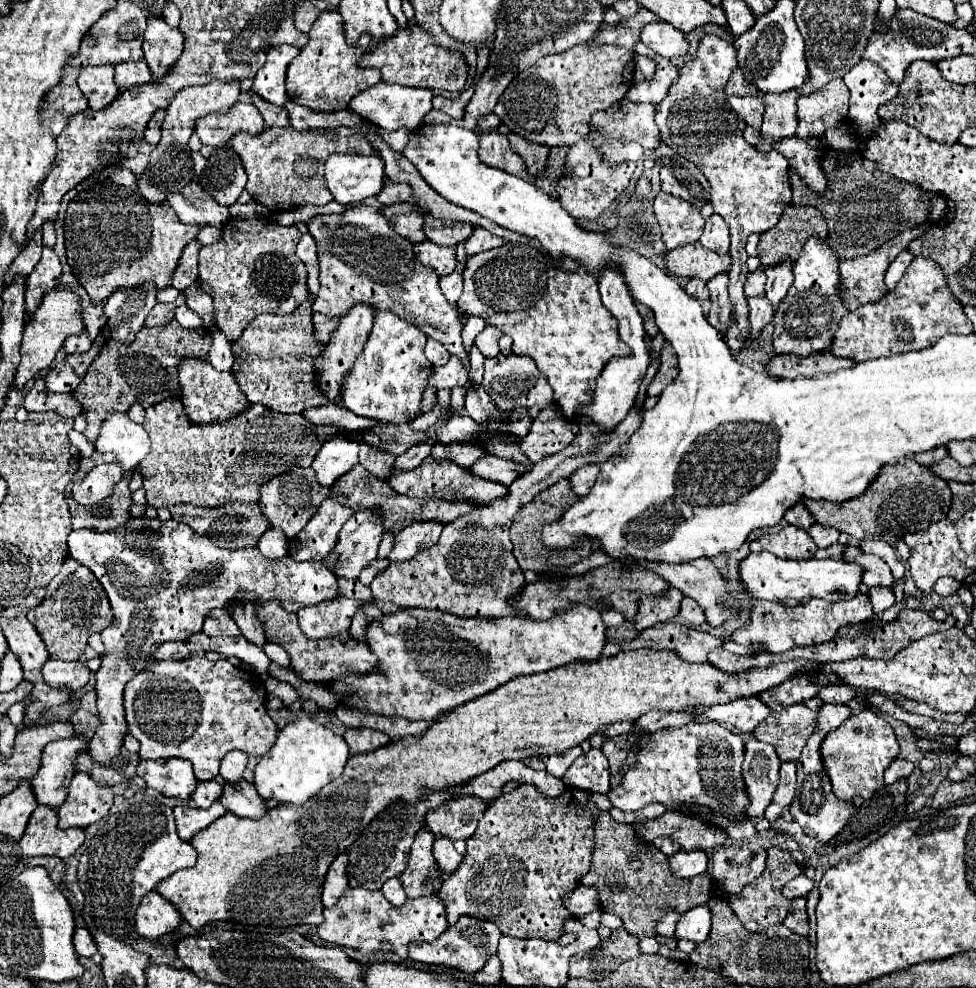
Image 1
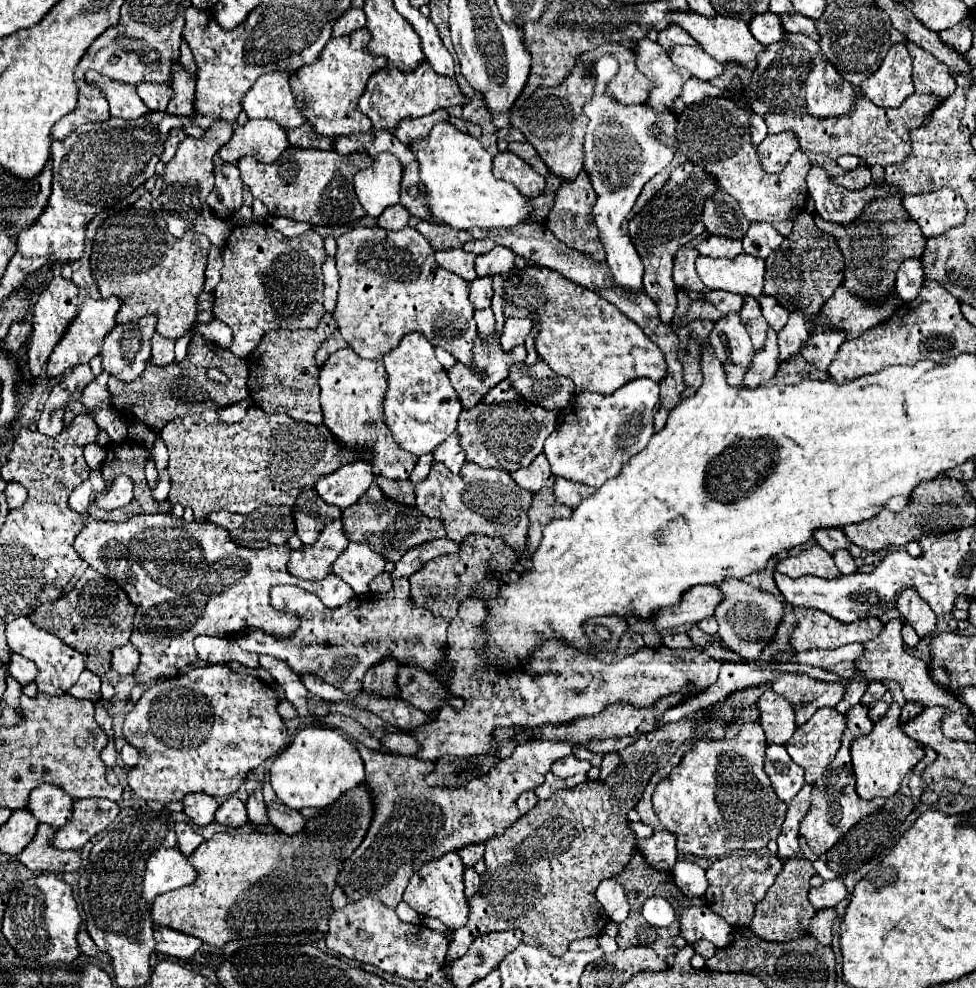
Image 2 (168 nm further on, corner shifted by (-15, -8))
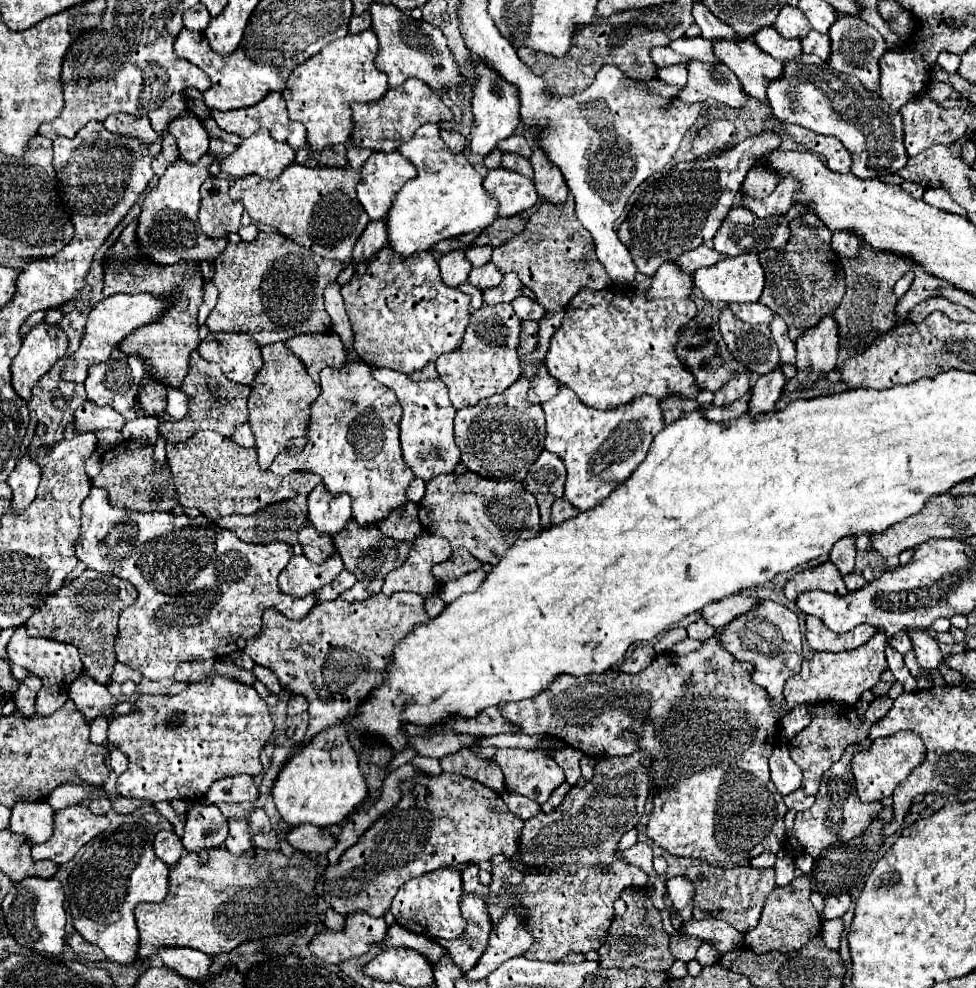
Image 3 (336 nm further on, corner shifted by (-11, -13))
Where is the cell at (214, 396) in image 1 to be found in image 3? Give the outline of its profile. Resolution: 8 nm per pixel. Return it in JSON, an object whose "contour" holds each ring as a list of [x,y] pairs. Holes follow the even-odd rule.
{"contour":[[[246,422],[240,424],[240,428],[236,428],[236,432],[230,436],[230,440],[234,440],[240,446],[246,446],[246,448],[254,446],[254,436],[252,436],[250,424],[246,424]]]}

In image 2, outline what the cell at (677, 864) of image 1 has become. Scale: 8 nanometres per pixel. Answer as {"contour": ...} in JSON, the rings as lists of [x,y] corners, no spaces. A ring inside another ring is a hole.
{"contour":[[[676,861],[672,869],[672,879],[676,887],[682,891],[682,895],[688,899],[704,897],[704,891],[708,887],[706,871],[700,865],[690,861]]]}

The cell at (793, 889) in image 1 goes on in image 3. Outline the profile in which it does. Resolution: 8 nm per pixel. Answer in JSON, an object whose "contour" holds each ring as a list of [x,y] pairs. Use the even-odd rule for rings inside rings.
{"contour":[[[838,894],[838,896],[826,896],[824,900],[824,918],[840,918],[850,908],[850,894]]]}

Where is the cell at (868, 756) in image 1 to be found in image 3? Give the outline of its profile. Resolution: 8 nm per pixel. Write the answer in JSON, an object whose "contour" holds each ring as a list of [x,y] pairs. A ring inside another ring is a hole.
{"contour":[[[896,732],[886,738],[878,738],[870,748],[860,750],[852,758],[852,774],[856,780],[856,792],[862,802],[874,802],[890,798],[894,788],[918,766],[926,756],[926,746],[914,732]]]}

